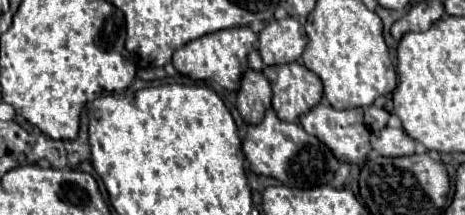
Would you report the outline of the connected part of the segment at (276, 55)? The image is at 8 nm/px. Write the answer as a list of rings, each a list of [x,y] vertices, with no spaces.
[[[292,16],[284,20],[274,20],[260,32],[260,56],[266,66],[298,60],[306,44],[308,36],[302,24]]]

